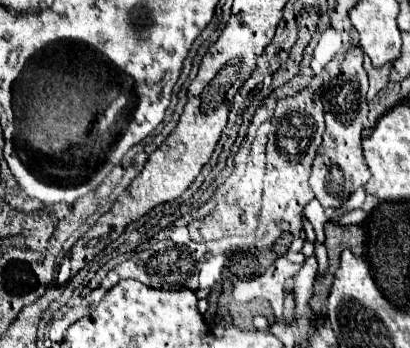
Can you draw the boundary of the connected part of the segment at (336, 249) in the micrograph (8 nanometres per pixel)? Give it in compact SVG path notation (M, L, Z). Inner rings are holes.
M326 223L326 249L330 257L332 271L338 269L338 257L344 249L352 249L354 255L362 257L366 249L366 231L358 225L338 225Z

